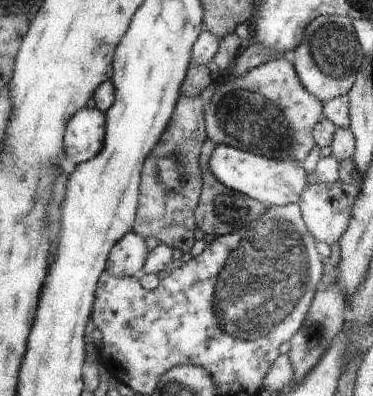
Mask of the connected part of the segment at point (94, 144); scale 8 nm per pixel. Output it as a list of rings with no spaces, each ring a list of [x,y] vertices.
[[[96,108],[80,109],[64,131],[64,158],[79,165],[94,158],[103,147],[105,114]]]

